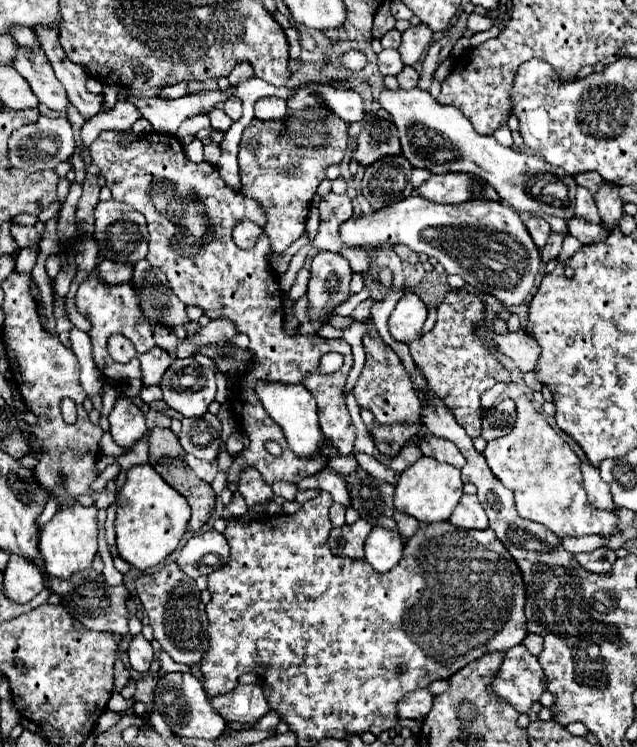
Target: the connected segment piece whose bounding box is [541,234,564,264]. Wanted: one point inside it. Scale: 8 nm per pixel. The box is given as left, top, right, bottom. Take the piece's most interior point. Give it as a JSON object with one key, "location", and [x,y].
{"location":[554,243]}

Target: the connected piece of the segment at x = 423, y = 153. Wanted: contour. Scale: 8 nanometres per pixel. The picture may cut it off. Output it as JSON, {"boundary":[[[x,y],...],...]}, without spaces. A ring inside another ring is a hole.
{"boundary":[[[418,86],[412,90],[382,90],[380,106],[394,118],[400,134],[402,154],[412,162],[412,166],[428,168],[432,174],[470,172],[486,180],[516,212],[544,212],[564,220],[574,218],[574,176],[568,176],[560,168],[546,164],[546,160],[542,160],[540,156],[528,156],[524,152],[504,148],[492,136],[480,136],[458,108],[440,106],[430,96],[430,92]],[[540,182],[564,184],[568,188],[566,198],[560,200],[558,196],[552,196],[552,190],[546,188],[542,188],[540,192]]]}

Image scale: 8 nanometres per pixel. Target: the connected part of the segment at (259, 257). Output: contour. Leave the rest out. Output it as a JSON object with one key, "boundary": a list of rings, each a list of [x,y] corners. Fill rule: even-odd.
{"boundary":[[[102,130],[88,150],[92,164],[96,164],[104,174],[112,198],[116,202],[130,204],[146,216],[150,228],[150,248],[146,260],[168,276],[170,288],[174,288],[174,294],[186,306],[198,306],[210,318],[236,320],[234,324],[238,324],[238,330],[250,336],[248,348],[254,352],[254,366],[232,384],[230,396],[234,416],[244,426],[250,446],[234,458],[232,470],[226,470],[226,480],[238,484],[246,468],[256,468],[266,484],[274,484],[278,480],[296,484],[322,470],[322,460],[298,460],[298,456],[288,450],[278,424],[274,424],[272,418],[264,418],[264,408],[252,390],[256,378],[304,384],[316,396],[324,436],[342,454],[350,454],[354,448],[354,424],[342,396],[344,382],[352,368],[350,344],[342,338],[328,340],[316,334],[286,336],[282,328],[282,288],[274,274],[270,274],[264,258],[266,252],[270,252],[270,240],[266,240],[266,234],[260,234],[250,250],[242,250],[234,244],[232,230],[240,220],[234,206],[242,206],[242,200],[238,200],[238,192],[222,184],[220,172],[214,164],[196,164],[188,160],[176,136],[150,132],[142,136],[134,134],[128,142],[122,140],[124,134],[120,130]],[[326,352],[340,352],[344,356],[342,368],[328,376],[316,372],[316,366]],[[270,440],[282,446],[280,456],[272,456],[266,450],[264,444]]]}

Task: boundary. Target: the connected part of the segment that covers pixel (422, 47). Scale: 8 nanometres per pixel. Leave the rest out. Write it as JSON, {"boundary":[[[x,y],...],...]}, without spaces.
{"boundary":[[[418,24],[418,26],[410,26],[404,34],[402,34],[402,44],[400,44],[400,56],[402,62],[406,66],[414,66],[420,56],[426,52],[426,48],[430,46],[434,38],[434,32],[426,26],[426,24]]]}

